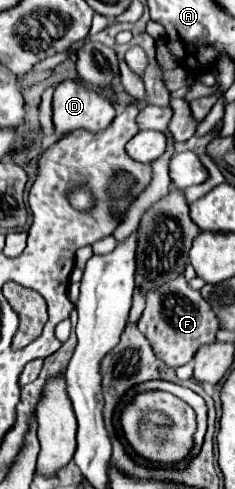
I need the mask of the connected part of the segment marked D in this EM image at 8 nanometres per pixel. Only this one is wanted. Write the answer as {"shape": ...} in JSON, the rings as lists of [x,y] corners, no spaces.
{"shape":[[[63,81],[53,95],[55,137],[65,137],[77,129],[101,131],[115,117],[115,107],[101,91],[89,89],[81,81]]]}

